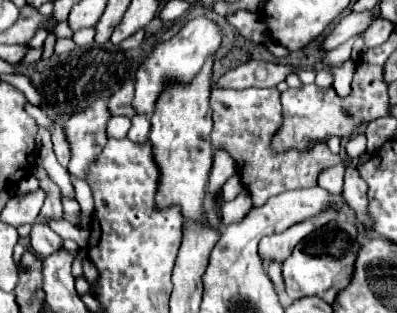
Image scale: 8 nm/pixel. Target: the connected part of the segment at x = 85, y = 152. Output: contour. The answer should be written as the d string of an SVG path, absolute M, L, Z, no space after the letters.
M106 98L96 100L84 112L72 116L64 126L68 132L68 142L72 146L72 160L68 164L68 172L74 178L88 180L88 170L94 160L100 156L106 144L106 120L110 112L106 108Z

